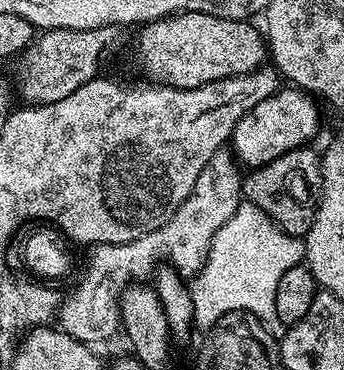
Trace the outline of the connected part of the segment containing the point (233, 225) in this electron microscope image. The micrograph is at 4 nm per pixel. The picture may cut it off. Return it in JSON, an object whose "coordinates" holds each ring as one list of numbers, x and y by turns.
{"coordinates":[[249,202,239,204,236,214,216,230,208,258,193,277,190,297,194,307,194,328,209,330,224,314,250,312,267,328,281,329,280,318,276,318,276,285,287,270,303,263,305,254,305,243,279,228,264,210]]}

